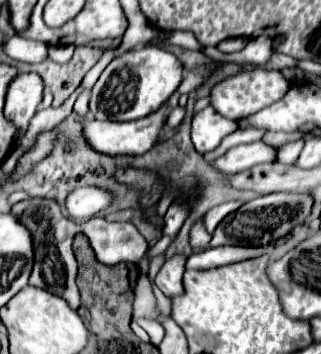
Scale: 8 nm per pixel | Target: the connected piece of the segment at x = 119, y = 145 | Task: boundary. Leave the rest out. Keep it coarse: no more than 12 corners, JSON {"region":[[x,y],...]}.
{"region":[[166,106],[134,122],[90,120],[82,138],[104,156],[142,156]]}

